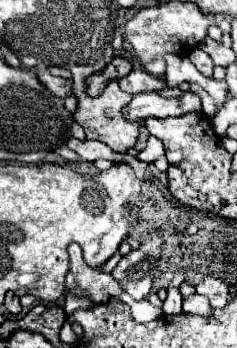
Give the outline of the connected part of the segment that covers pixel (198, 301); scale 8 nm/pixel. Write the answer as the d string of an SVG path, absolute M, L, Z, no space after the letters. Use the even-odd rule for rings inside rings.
M193 294L191 298L183 300L183 312L193 314L193 316L201 316L201 318L213 316L213 308L209 306L209 300L205 300L205 296L199 296L199 294Z

